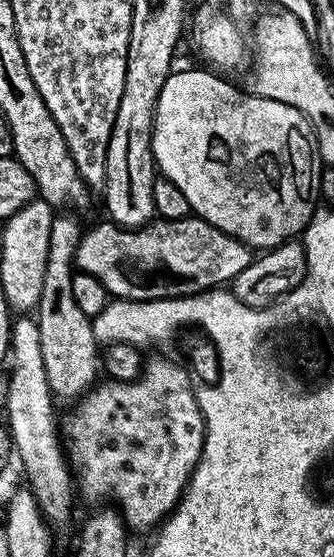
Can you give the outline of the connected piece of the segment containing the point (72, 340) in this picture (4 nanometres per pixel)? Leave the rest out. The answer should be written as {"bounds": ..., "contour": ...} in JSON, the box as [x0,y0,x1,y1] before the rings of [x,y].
{"bounds":[35,213,101,407],"contour":[[[73,213],[56,214],[51,221],[51,238],[47,241],[47,269],[43,272],[43,290],[39,293],[39,301],[35,308],[35,318],[39,329],[39,345],[43,349],[43,369],[47,369],[47,385],[51,389],[54,404],[61,407],[72,406],[90,387],[94,386],[97,371],[101,369],[101,347],[94,335],[92,318],[83,313],[72,296],[71,281],[75,274],[74,263],[78,243],[83,234],[83,226],[77,221]]]}

